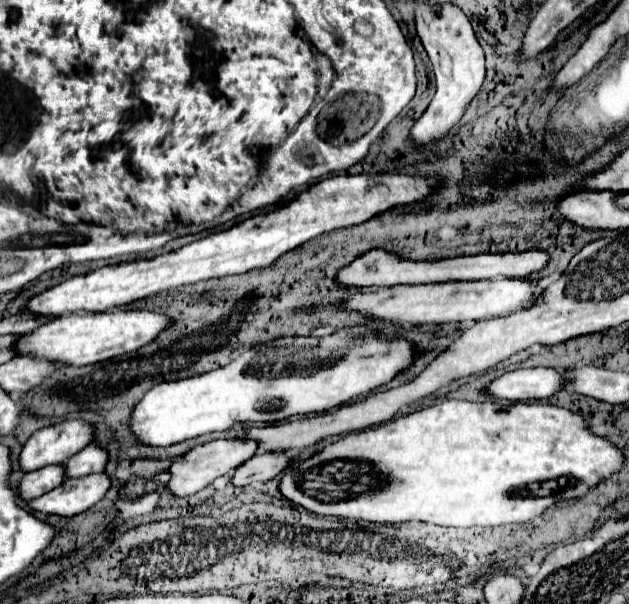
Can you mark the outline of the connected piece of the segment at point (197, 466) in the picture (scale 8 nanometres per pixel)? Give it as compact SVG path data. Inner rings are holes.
M223 438L223 440L213 440L207 444L195 446L193 450L189 450L185 454L185 462L173 462L171 464L171 468L169 468L171 480L167 486L177 496L195 494L201 488L205 488L207 484L211 484L215 478L225 476L225 474L231 476L239 466L243 466L255 454L259 454L259 444L255 440L249 440L249 438Z

